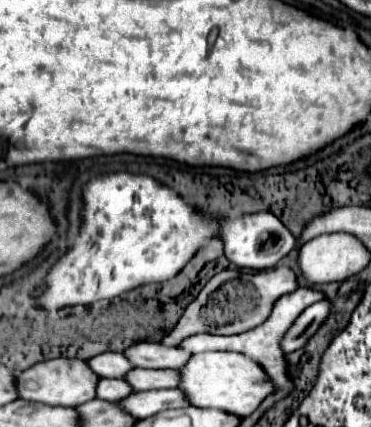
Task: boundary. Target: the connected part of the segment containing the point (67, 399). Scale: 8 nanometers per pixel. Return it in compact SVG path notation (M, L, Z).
M53 358L31 366L19 374L19 394L23 400L43 402L51 406L81 406L97 396L99 376L89 368L87 360L79 358Z

